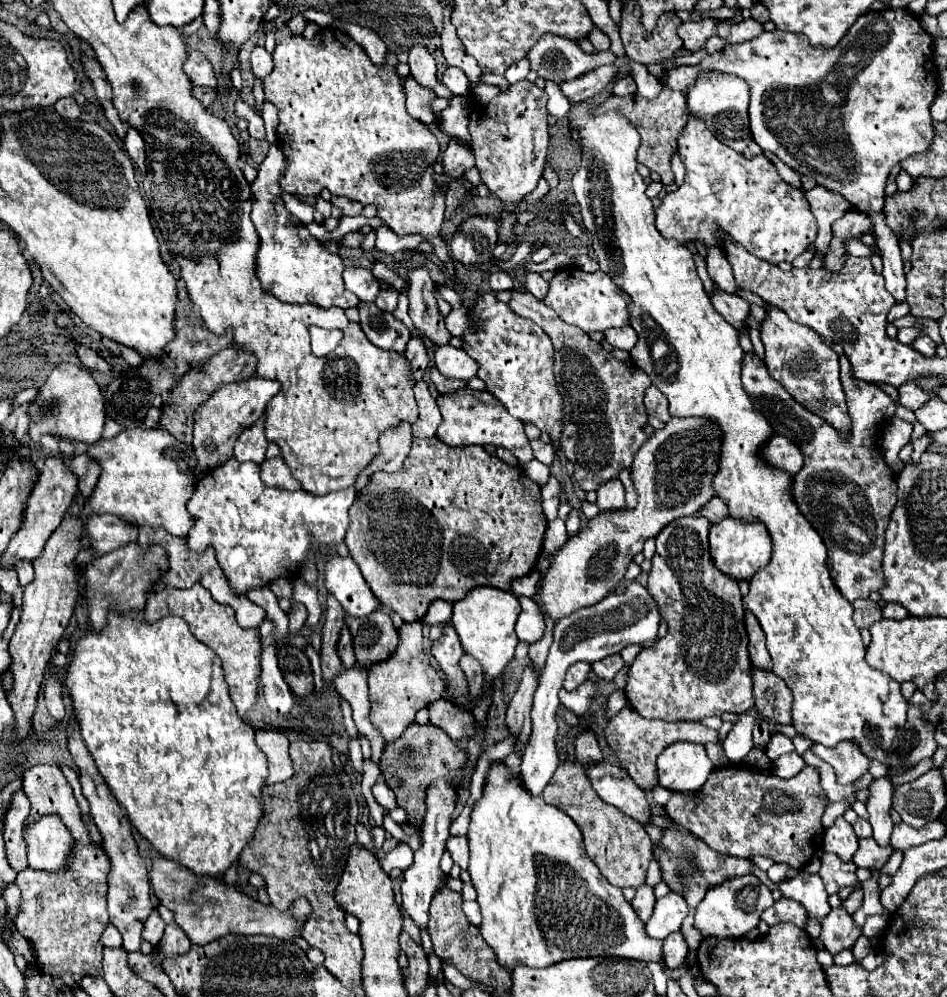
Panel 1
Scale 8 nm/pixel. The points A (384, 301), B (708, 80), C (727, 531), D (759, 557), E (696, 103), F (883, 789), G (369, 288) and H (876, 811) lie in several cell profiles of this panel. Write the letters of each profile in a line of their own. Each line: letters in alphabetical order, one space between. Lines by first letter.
A
B E
C D
F H
G

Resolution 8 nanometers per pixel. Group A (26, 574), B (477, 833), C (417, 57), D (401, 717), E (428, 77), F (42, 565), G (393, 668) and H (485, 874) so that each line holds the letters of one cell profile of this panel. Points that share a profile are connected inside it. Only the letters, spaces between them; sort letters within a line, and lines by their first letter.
A
B H
C E
D G
F

